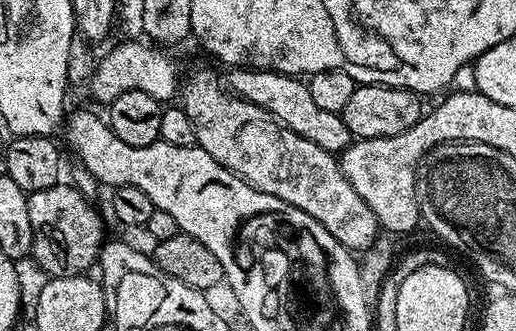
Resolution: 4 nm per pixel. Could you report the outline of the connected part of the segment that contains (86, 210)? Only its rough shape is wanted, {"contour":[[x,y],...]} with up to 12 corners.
{"contour":[[69,183],[26,197],[32,260],[81,276],[107,239]]}

